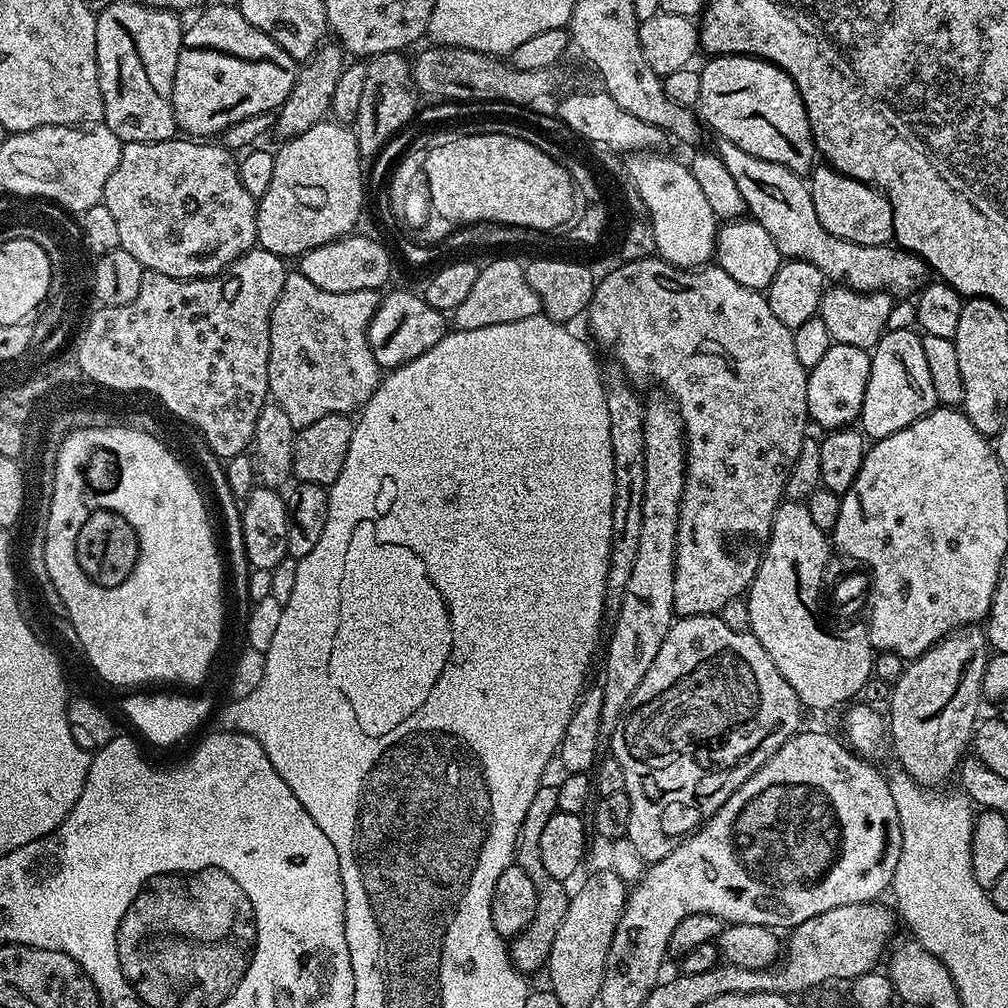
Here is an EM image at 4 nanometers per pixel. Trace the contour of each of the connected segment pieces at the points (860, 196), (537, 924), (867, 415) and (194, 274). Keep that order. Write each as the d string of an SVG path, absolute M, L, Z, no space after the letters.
M831 166L820 167L813 167L810 173L810 187L818 222L822 222L822 226L826 226L826 230L838 238L866 246L888 244L893 239L892 207L883 192L876 191L871 184L863 184L860 180L844 176Z
M541 783L539 790L534 794L530 806L526 810L525 816L522 818L522 826L518 826L518 838L516 839L516 855L514 863L522 866L522 870L526 870L526 874L530 877L530 882L534 882L536 893L538 894L538 906L534 918L530 922L530 926L525 932L511 937L510 951L512 953L512 965L519 972L531 974L545 967L550 954L550 946L554 946L554 934L558 934L558 926L562 926L562 918L566 918L566 910L570 899L570 892L565 881L558 878L550 878L546 866L542 866L542 854L540 854L540 840L546 826L546 822L550 822L550 818L554 818L554 814L560 811L558 806L558 787L555 783Z
M912 328L885 331L884 337L871 349L870 355L870 378L862 398L858 428L869 441L875 442L918 422L918 418L937 408L938 401L934 394L934 382L930 378L930 366L926 366L926 350L922 350L922 339Z
M173 138L162 142L154 142L153 144L147 144L146 142L124 144L120 150L118 166L114 166L114 174L110 174L110 178L106 182L102 203L106 206L106 210L110 210L114 223L118 225L120 247L126 250L126 254L130 254L133 258L138 258L138 262L145 270L166 274L175 280L205 280L207 276L217 276L224 269L229 268L242 254L246 254L252 248L257 247L257 197L252 196L250 190L246 190L246 186L242 186L240 165L237 157L220 142L197 142L192 138Z

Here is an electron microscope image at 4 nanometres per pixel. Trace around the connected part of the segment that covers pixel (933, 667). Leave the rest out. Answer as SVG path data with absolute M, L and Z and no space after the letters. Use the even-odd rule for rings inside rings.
M961 626L911 661L898 682L891 685L886 724L896 751L895 763L917 784L940 786L951 772L953 775L959 769L981 715L980 687L989 659L985 629Z

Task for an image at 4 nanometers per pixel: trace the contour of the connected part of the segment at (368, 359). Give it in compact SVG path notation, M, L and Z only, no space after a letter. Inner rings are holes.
M289 271L270 314L268 390L296 430L326 414L355 413L380 385L382 369L370 350L368 327L381 299L377 290L330 294L300 271Z

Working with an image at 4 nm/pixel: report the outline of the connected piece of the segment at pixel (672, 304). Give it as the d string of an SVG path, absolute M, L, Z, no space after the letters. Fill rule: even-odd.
M649 258L647 260L629 260L627 262L617 263L617 268L613 272L608 272L604 277L600 276L595 281L593 290L593 298L588 304L586 311L586 319L588 318L588 328L592 331L591 339L601 344L608 352L613 352L615 363L619 364L624 370L624 375L632 381L633 385L648 384L653 380L656 384L664 384L667 395L673 404L676 405L676 411L680 414L680 421L684 424L684 438L686 441L686 463L684 466L684 493L682 494L682 502L680 503L680 521L678 522L678 534L676 535L676 569L674 570L674 606L676 607L675 615L683 618L686 616L707 616L709 614L719 614L726 602L741 599L747 593L748 587L752 584L752 579L756 577L756 571L760 565L760 559L764 557L764 548L768 544L770 538L770 530L774 522L774 514L784 500L784 483L788 477L788 471L794 466L794 462L798 458L798 450L802 450L802 442L806 438L804 432L810 425L810 417L808 415L808 403L806 402L806 386L808 385L808 369L802 366L802 362L798 362L794 351L794 338L792 337L793 329L782 326L782 322L778 322L778 318L774 318L773 312L770 311L768 305L768 297L763 291L755 288L747 288L742 286L742 282L734 282L734 278L730 278L730 274L726 274L726 270L722 270L719 266L701 266L699 268L675 268L673 264L659 258Z

